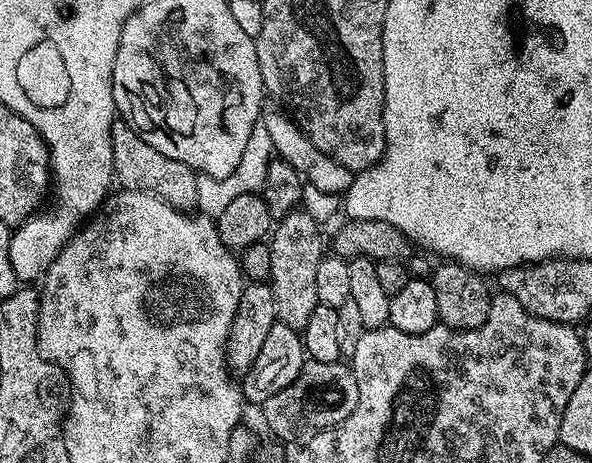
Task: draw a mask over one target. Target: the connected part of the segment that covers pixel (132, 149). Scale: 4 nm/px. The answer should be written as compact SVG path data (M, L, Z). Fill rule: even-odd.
M123 120L114 121L112 126L112 164L114 177L122 189L155 194L165 203L186 212L197 205L199 177L197 172L182 161L173 160L151 148Z

